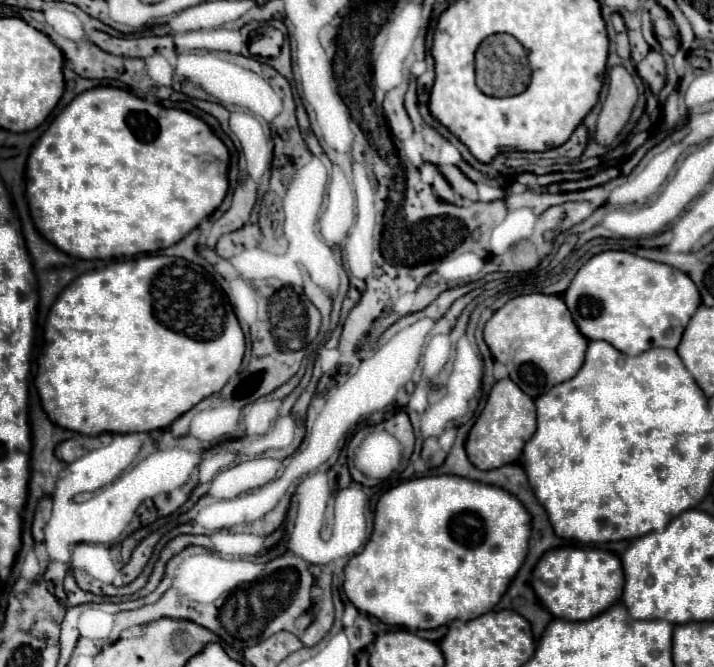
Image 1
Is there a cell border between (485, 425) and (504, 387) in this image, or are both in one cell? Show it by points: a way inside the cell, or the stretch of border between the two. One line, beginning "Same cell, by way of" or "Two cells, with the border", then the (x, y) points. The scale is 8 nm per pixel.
Same cell, by way of (485, 422)

